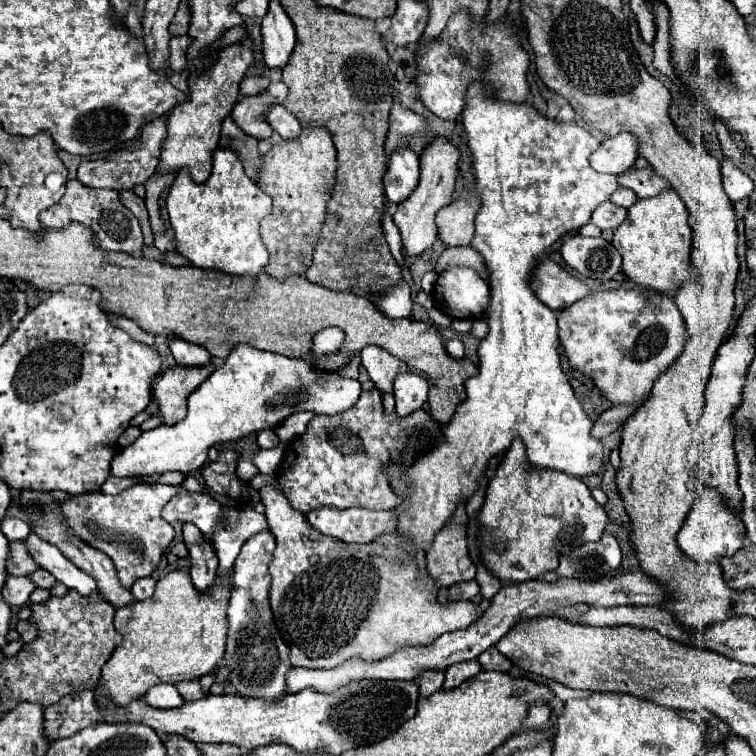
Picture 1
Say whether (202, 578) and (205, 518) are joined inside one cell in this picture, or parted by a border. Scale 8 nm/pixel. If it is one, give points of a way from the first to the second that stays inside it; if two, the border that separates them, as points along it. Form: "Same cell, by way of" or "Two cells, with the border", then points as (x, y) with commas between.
Two cells, with the border (183, 523), (195, 524), (204, 534), (204, 537), (208, 538), (213, 545), (219, 561), (218, 577)

